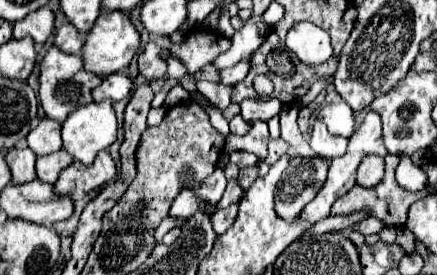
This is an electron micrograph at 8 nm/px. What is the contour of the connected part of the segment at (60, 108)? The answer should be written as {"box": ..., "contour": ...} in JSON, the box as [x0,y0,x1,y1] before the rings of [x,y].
{"box":[39,47,103,123],"contour":[[[51,47],[47,51],[47,55],[45,55],[45,59],[41,61],[41,77],[39,77],[39,83],[41,83],[41,89],[39,89],[41,107],[45,109],[47,117],[63,123],[73,109],[79,109],[79,107],[93,101],[91,91],[97,85],[101,85],[101,81],[103,79],[99,75],[93,75],[93,73],[85,71],[81,55],[69,55],[69,53],[63,53],[57,47]]]}

